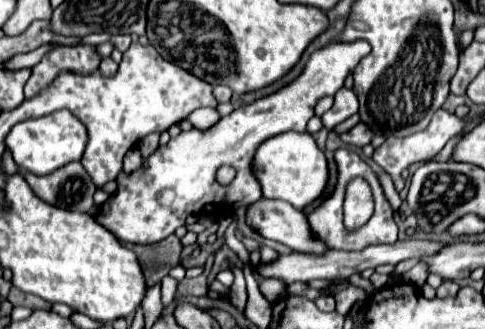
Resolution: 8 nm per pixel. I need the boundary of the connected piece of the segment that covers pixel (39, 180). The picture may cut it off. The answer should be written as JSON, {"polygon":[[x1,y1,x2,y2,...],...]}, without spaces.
{"polygon":[[73,161,71,165,63,165,63,169,55,169,55,173,43,177,25,173,25,179,35,195,49,205,89,213,95,205,93,193,97,187,85,173,81,161]]}

